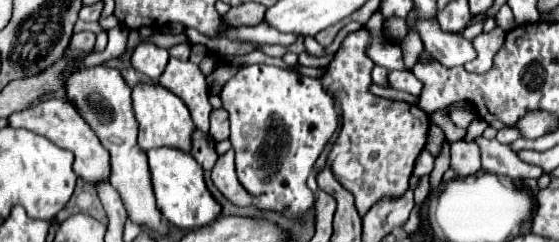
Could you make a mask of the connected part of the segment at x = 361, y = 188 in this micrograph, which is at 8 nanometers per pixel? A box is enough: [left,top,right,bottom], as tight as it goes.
[319,27,429,217]

